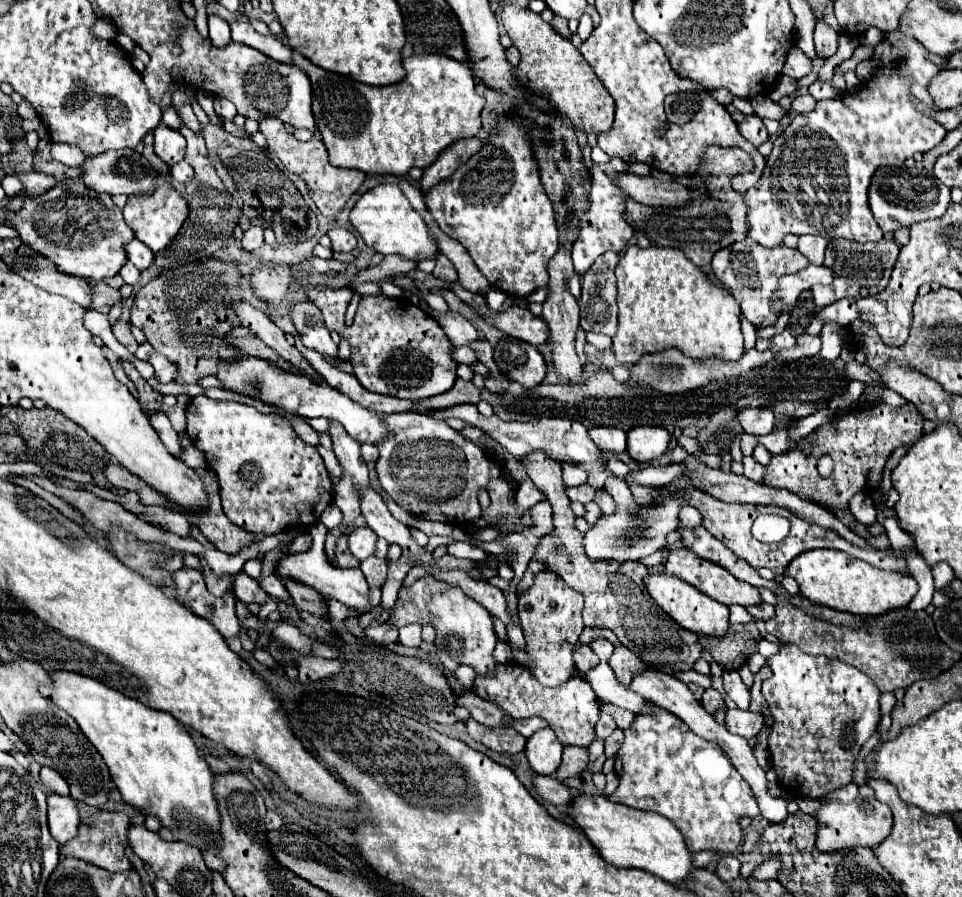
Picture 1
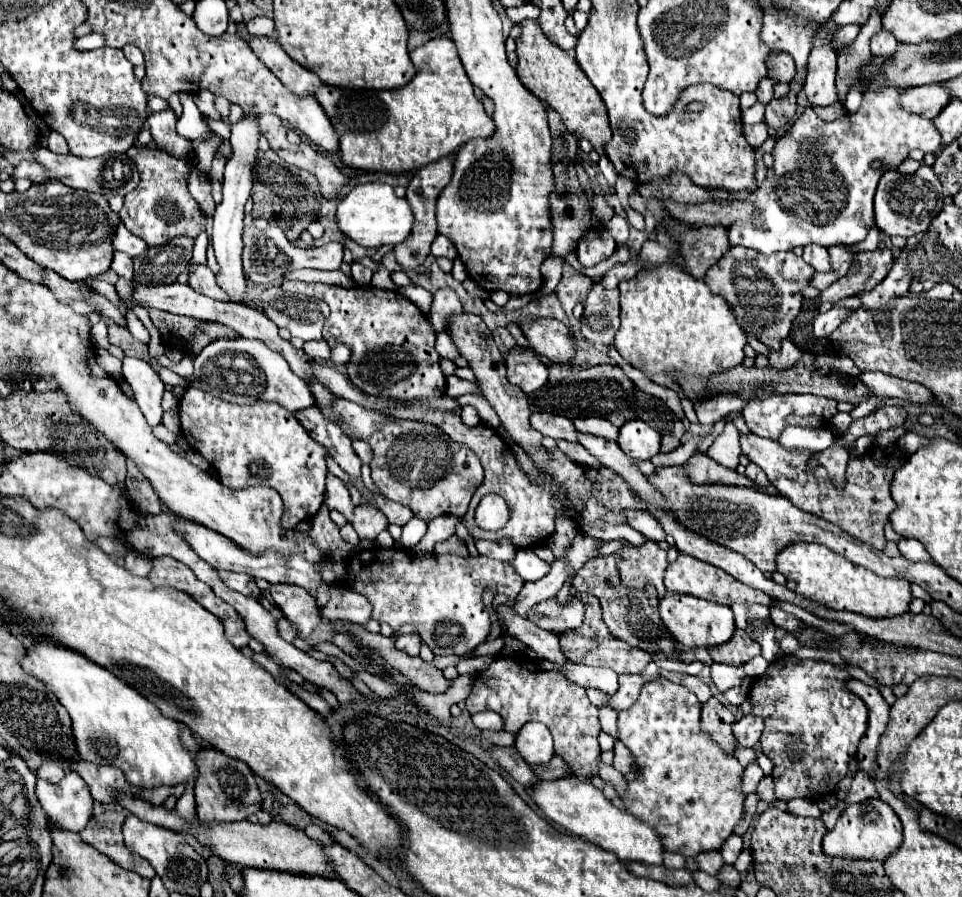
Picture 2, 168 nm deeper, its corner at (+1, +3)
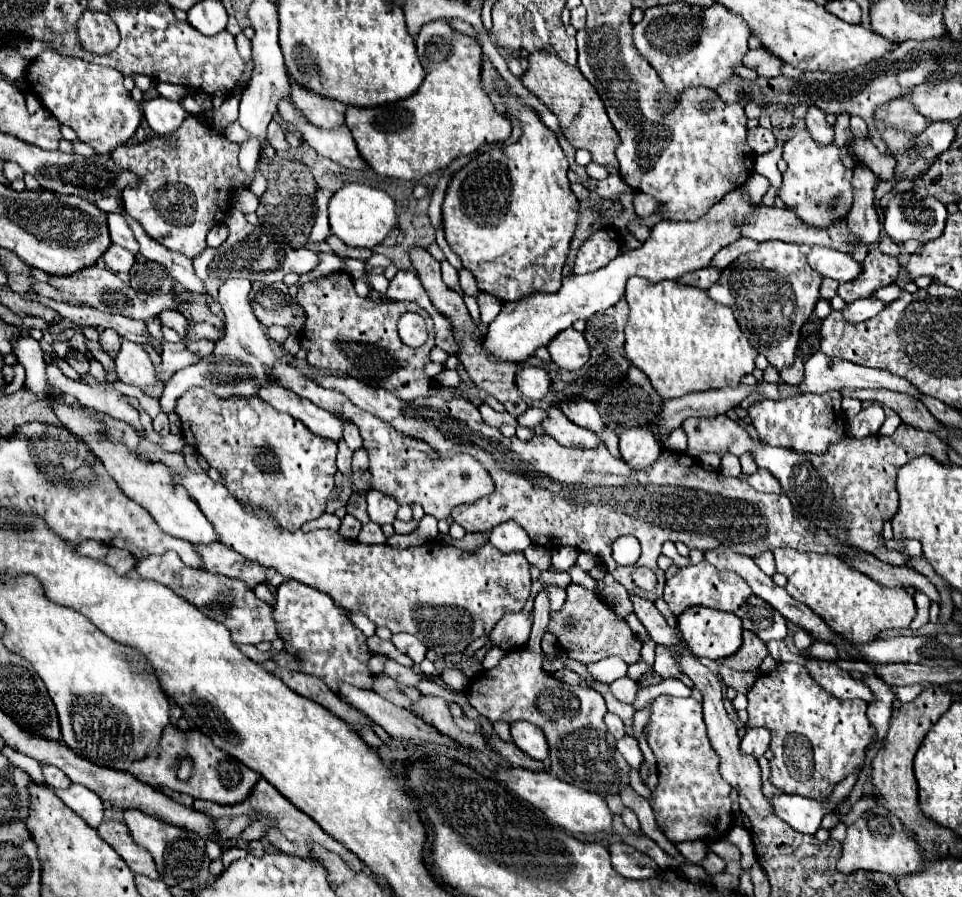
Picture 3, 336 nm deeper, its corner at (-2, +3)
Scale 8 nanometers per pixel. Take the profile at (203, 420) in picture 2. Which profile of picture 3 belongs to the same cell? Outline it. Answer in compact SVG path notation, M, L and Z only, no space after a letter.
M192 387L188 393L184 393L178 403L176 403L176 413L180 415L180 421L182 421L182 435L186 439L186 443L190 443L202 457L208 459L210 467L218 469L224 479L222 483L226 485L226 489L240 501L244 503L254 503L254 505L262 505L266 507L268 511L272 511L276 515L276 521L280 523L280 527L288 529L288 531L296 531L300 529L306 521L312 521L316 517L320 517L324 513L324 507L326 507L326 501L328 501L328 495L330 491L334 489L334 473L336 473L336 443L332 443L330 439L324 439L324 437L318 437L318 435L312 435L308 431L308 427L304 427L304 423L292 419L290 415L284 415L280 411L276 411L272 405L264 403L260 397L250 397L250 399L220 399L216 395L212 395L210 391L206 389L200 389L200 387Z

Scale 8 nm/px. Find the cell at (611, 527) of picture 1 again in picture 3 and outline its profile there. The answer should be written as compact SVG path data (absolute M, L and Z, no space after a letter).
M508 611L500 623L490 633L490 643L494 647L500 647L504 651L520 649L524 643L528 643L528 635L532 631L532 611Z

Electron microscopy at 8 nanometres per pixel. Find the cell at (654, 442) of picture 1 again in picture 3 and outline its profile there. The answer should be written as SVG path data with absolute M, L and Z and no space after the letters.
M632 427L620 433L620 453L632 469L644 469L660 457L662 445L656 441L652 431Z

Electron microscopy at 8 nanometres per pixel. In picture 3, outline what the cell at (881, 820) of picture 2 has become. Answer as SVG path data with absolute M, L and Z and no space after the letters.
M876 805L868 809L860 819L848 825L846 839L842 841L842 855L838 859L838 871L852 873L856 869L864 871L882 871L894 877L916 873L922 869L922 853L914 839L910 839L908 831L904 831L900 819L892 815L884 805Z

